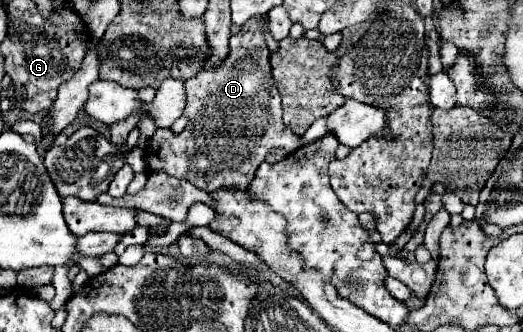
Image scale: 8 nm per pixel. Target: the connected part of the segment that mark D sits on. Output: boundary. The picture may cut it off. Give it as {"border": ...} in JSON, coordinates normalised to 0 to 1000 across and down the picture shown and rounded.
{"border":[[[503,48],[507,72],[495,72],[491,54],[476,54],[453,102],[442,108],[442,163],[415,211],[384,211],[377,229],[354,247],[358,271],[358,319],[354,349],[361,349],[361,373],[346,404],[331,404],[327,392],[300,392],[277,446],[281,506],[312,512],[335,536],[354,536],[369,560],[388,578],[411,578],[419,566],[468,566],[480,554],[491,500],[507,482],[518,446],[545,446],[560,458],[576,440],[576,416],[564,410],[537,355],[537,295],[522,247],[514,145],[507,133],[503,96],[511,90],[511,48]]]}

